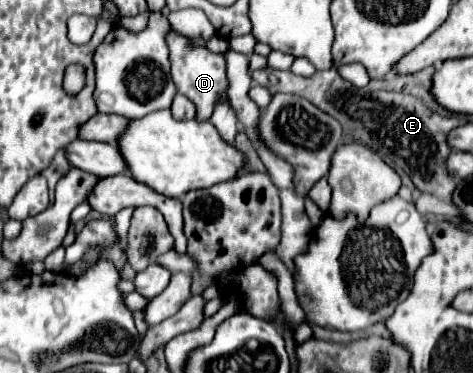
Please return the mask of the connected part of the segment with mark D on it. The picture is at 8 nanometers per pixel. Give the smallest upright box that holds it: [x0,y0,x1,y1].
[167,32,229,122]

